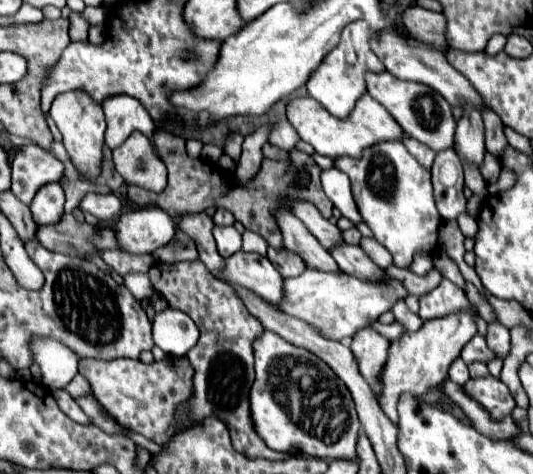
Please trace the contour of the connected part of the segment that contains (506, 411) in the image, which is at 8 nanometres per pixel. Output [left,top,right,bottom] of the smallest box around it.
[463,377,515,419]

